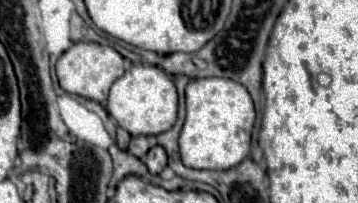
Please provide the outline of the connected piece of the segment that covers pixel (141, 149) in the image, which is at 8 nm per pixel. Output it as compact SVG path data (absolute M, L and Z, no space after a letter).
M139 136L139 138L131 138L127 152L133 154L133 156L137 156L137 158L143 158L143 156L147 154L147 150L149 150L147 138L145 138L145 136Z

